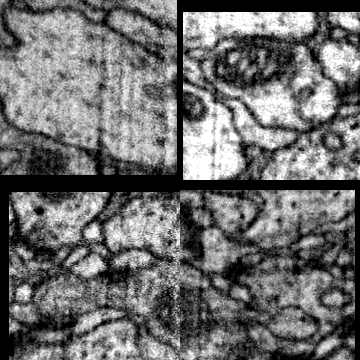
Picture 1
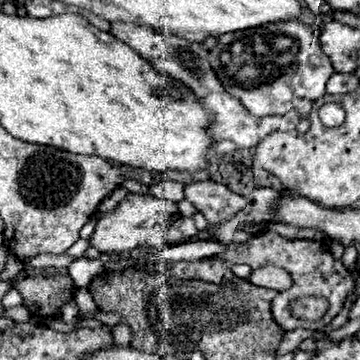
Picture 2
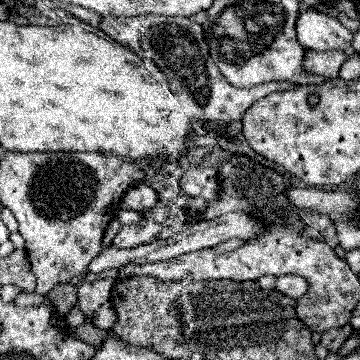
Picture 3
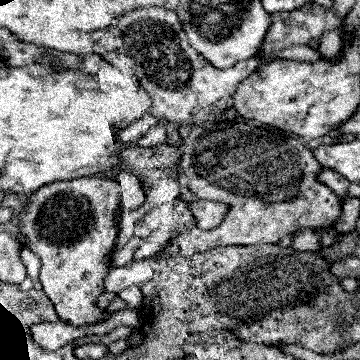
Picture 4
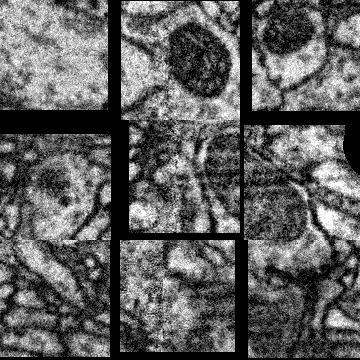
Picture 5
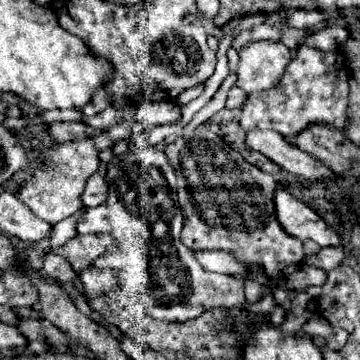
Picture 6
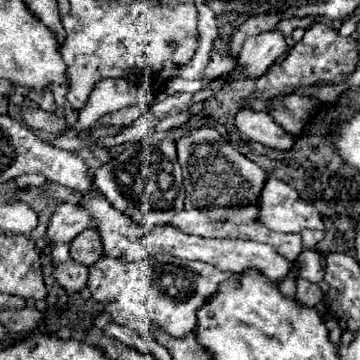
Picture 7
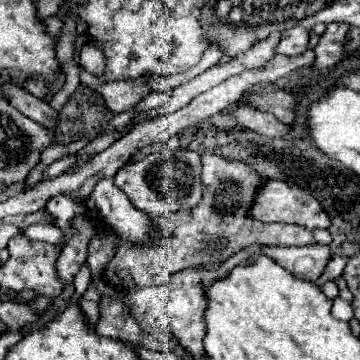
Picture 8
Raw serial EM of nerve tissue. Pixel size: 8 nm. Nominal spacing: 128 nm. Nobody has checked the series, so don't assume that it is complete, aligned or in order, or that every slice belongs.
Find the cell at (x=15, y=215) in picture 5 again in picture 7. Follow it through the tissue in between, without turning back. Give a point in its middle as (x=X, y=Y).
(x=13, y=218)

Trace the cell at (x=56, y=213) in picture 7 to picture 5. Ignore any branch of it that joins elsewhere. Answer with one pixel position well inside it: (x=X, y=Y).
(x=138, y=215)

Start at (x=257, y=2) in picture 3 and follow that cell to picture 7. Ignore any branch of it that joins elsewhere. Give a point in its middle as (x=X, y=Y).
(x=260, y=53)

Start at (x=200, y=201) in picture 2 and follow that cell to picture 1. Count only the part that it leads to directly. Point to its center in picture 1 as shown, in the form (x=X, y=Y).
(x=232, y=214)

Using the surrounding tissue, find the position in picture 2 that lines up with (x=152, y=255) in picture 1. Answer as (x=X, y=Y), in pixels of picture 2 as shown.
(x=140, y=252)

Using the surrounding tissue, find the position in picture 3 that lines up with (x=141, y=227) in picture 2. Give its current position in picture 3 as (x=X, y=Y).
(x=157, y=229)

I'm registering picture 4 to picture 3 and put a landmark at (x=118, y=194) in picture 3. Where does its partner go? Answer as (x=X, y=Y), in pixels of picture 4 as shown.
(x=117, y=213)

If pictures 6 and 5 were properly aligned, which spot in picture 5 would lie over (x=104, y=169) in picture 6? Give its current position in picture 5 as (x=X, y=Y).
(x=135, y=163)

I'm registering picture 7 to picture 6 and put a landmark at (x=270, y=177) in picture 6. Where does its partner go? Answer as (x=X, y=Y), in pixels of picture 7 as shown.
(x=272, y=170)

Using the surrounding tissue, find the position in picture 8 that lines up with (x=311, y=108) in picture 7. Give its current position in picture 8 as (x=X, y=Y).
(x=332, y=113)

